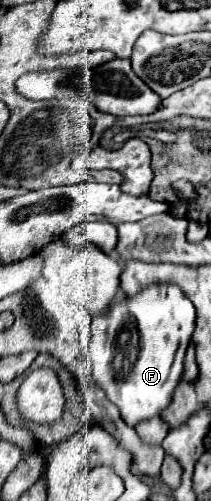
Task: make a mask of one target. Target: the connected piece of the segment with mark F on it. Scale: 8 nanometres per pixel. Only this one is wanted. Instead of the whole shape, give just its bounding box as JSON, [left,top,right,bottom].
[93,285,195,425]

